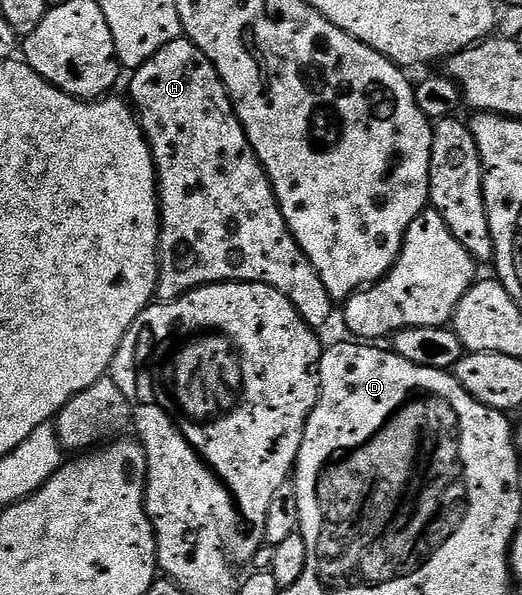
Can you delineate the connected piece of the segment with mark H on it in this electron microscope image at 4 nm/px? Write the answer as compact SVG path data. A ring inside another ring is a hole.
M183 37L164 45L133 75L129 98L140 116L142 131L154 155L154 166L158 168L160 219L164 226L160 231L157 298L170 303L209 283L263 283L284 293L309 327L321 329L334 307L336 311L335 300L324 289L324 281L320 281L288 229L274 187L248 141L234 100L216 65L197 45Z

